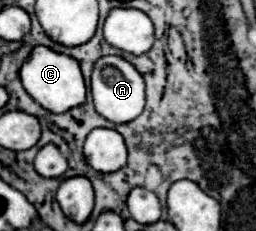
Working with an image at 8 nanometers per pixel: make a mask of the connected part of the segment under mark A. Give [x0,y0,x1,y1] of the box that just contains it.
[90,54,146,124]

